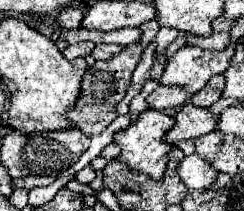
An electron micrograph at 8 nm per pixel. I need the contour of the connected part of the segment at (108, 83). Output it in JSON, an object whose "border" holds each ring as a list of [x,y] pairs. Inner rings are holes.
{"border":[[[140,43],[136,45],[128,45],[122,49],[120,55],[116,55],[114,59],[110,61],[96,61],[82,77],[82,91],[78,95],[78,101],[74,103],[74,109],[68,111],[68,119],[72,121],[74,127],[82,129],[82,133],[94,137],[94,135],[100,135],[116,117],[118,117],[118,103],[124,99],[126,95],[126,89],[130,85],[130,79],[132,79],[132,73],[138,65],[142,57],[142,47]]]}

